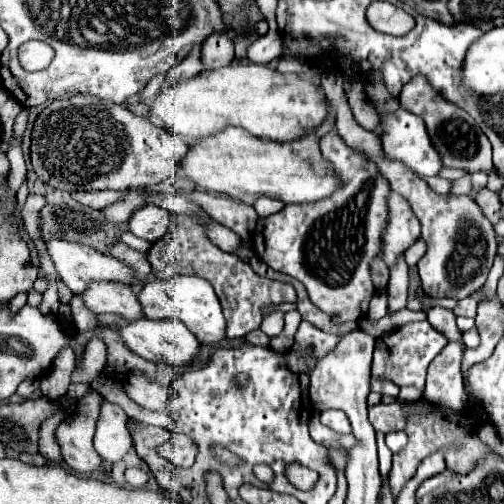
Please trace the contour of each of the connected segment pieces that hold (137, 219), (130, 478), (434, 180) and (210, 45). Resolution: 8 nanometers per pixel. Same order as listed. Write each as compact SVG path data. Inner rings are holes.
M144 205L132 213L128 221L128 231L152 243L160 239L170 229L170 225L172 225L170 211L156 205Z
M126 469L124 475L130 487L144 487L148 481L148 473L144 469Z
M439 176L424 177L424 180L428 183L430 188L438 194L450 193L452 181L441 178Z
M214 33L202 43L200 55L202 55L200 59L204 63L204 71L220 69L220 67L226 67L234 61L234 45L230 45L228 37Z

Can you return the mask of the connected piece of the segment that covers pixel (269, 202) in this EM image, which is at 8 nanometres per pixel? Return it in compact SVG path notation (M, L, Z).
M258 199L258 201L254 201L254 209L260 217L268 217L272 213L278 213L282 207L284 207L284 203L278 201L278 199Z

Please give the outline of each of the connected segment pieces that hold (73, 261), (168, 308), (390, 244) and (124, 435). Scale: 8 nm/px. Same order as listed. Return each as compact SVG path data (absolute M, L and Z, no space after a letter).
M50 239L50 241L46 241L46 247L56 265L60 279L68 285L68 289L72 293L84 293L84 289L88 289L88 285L94 281L116 281L116 283L126 283L126 285L134 285L134 281L136 281L136 275L128 263L118 261L112 255L104 255L92 247L70 243L64 239Z
M174 275L168 281L152 279L144 285L138 299L142 301L144 315L148 319L176 319L182 321L200 343L214 345L226 337L226 319L220 309L220 301L212 289L212 285L202 277L188 277L188 275Z
M398 197L398 201L388 201L388 207L390 221L384 233L382 259L390 267L396 261L396 257L420 237L420 225L418 217L414 217L414 211L410 209L410 203L404 197Z
M104 401L100 409L100 417L96 423L94 435L94 449L106 461L118 461L122 455L132 447L132 437L126 429L128 415L122 411L120 405Z

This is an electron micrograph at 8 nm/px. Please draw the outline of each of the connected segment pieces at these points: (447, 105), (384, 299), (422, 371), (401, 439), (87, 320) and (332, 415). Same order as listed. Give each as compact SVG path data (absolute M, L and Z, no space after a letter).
M414 77L408 85L404 85L400 93L400 105L406 111L424 119L430 139L438 149L438 153L442 155L442 163L446 167L464 169L468 173L492 171L492 149L488 137L482 133L482 129L478 129L478 125L474 123L472 117L468 117L466 111L462 111L458 105L452 105L452 101L446 101L438 91L434 91L434 87L426 81L426 77Z
M376 291L376 295L370 301L370 309L366 313L368 321L380 321L388 313L388 295L386 291Z
M428 321L402 325L398 331L382 335L380 339L376 339L372 375L390 379L392 383L396 383L400 387L414 385L414 387L424 389L426 369L428 369L430 361L440 353L440 347L444 347L444 345L446 345L446 337L442 333L438 333Z
M396 431L396 433L386 435L386 445L392 453L398 453L406 443L408 443L408 437L406 437L404 431Z
M74 295L68 305L70 305L70 309L72 309L72 317L74 317L74 323L76 323L78 331L90 331L90 329L94 329L94 327L98 325L96 313L92 313L92 311L84 305L84 301L82 301L80 295Z
M334 409L322 411L322 413L320 413L320 423L326 425L326 427L330 427L332 431L336 431L336 433L340 433L340 435L346 435L346 433L352 431L350 421L348 421L348 417L346 417L344 411L334 411Z

